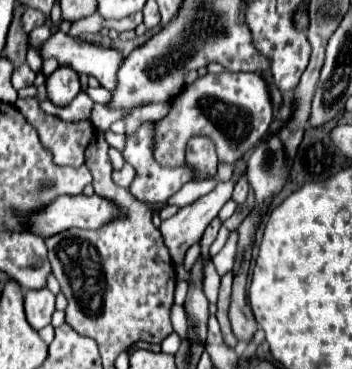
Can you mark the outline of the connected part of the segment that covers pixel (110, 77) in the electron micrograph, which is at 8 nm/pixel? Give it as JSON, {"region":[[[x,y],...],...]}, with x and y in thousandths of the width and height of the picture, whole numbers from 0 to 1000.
{"region":[[[182,87],[153,92],[114,130],[119,157],[159,157],[170,173],[199,173],[227,201],[267,206],[284,233],[301,244],[324,244],[335,228],[335,190],[352,168],[352,146],[330,130],[301,130],[284,119],[239,114],[227,103],[199,103]]]}

